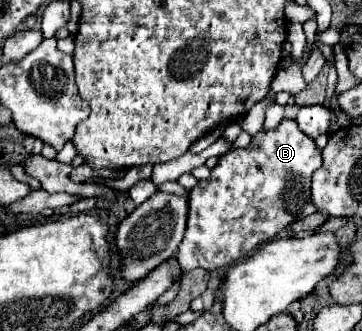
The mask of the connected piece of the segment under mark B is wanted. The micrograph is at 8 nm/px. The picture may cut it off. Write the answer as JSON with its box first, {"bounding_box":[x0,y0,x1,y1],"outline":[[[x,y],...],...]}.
{"bounding_box":[176,118,320,272],"outline":[[[282,118],[274,130],[254,134],[248,148],[222,154],[210,178],[190,190],[188,226],[176,254],[182,272],[230,266],[278,236],[292,222],[318,212],[310,200],[310,180],[320,166],[320,150],[292,118]]]}

